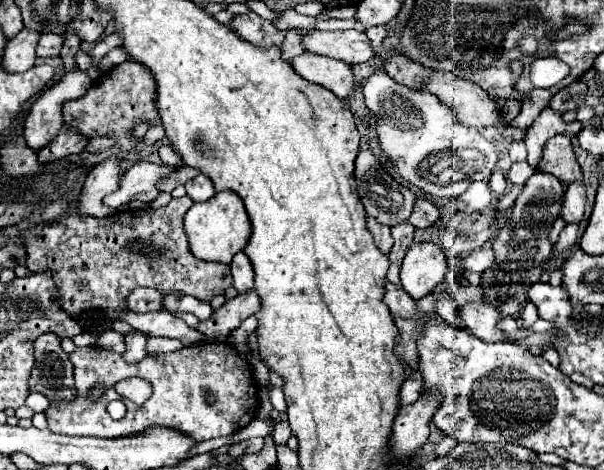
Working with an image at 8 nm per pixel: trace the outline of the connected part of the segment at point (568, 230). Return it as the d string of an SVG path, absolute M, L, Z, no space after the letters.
M566 224L566 228L564 228L564 230L560 232L560 236L558 236L558 242L554 244L556 254L568 250L568 248L576 242L576 232L578 232L578 226L576 226L576 224Z

